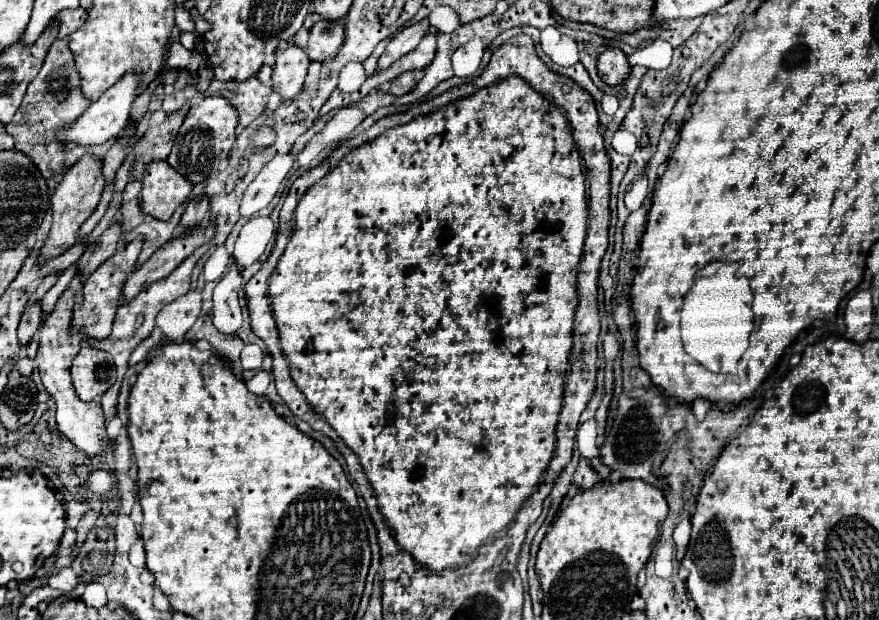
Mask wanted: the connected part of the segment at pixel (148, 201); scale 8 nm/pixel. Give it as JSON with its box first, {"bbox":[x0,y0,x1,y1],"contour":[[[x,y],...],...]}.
{"bbox":[142,160,192,220],"contour":[[[154,160],[142,178],[142,212],[158,220],[170,220],[174,210],[188,200],[192,188],[166,160]]]}

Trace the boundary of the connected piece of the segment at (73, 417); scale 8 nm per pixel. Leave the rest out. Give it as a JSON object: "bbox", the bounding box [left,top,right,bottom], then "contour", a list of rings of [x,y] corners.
{"bbox":[34,274,106,456],"contour":[[[76,274],[72,278],[72,282],[68,284],[68,288],[62,292],[62,296],[58,298],[54,310],[50,314],[44,316],[42,326],[40,326],[40,346],[34,358],[36,368],[40,370],[40,378],[44,388],[48,390],[50,396],[54,396],[56,400],[56,424],[58,430],[62,434],[66,434],[70,438],[70,442],[74,446],[78,446],[82,452],[86,452],[88,456],[94,454],[102,454],[102,440],[106,438],[106,430],[104,430],[104,414],[100,404],[88,404],[82,402],[74,388],[72,388],[72,380],[70,380],[70,364],[74,360],[74,356],[78,354],[80,342],[82,342],[82,332],[70,332],[70,316],[74,312],[74,304],[82,298],[82,278]]]}

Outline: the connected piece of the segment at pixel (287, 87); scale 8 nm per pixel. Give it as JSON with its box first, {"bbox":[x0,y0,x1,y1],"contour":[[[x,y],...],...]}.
{"bbox":[272,42,310,100],"contour":[[[288,42],[278,50],[272,72],[272,88],[280,94],[282,100],[292,100],[302,92],[308,64],[310,60],[302,46]]]}

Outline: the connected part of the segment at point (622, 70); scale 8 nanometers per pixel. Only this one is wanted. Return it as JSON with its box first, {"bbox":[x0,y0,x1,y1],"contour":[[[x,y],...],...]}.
{"bbox":[598,48,630,86],"contour":[[[608,48],[598,58],[598,76],[610,86],[624,84],[626,76],[630,76],[630,68],[628,56],[620,48]]]}

